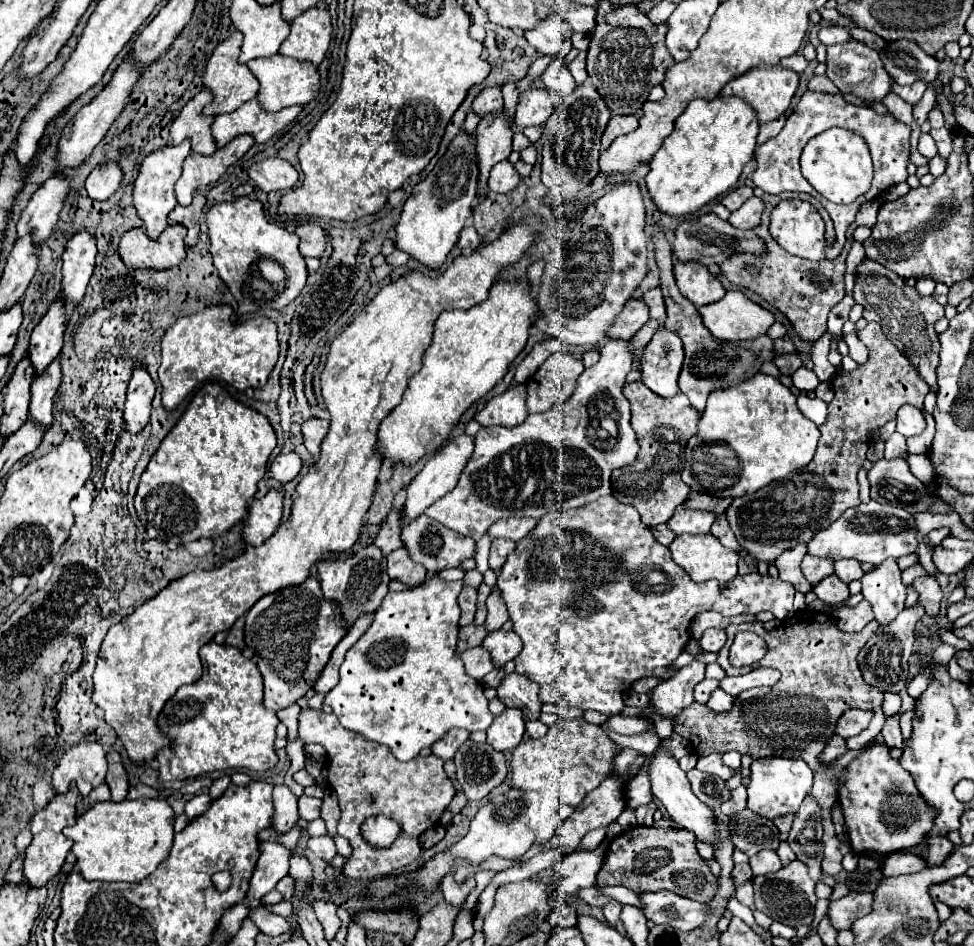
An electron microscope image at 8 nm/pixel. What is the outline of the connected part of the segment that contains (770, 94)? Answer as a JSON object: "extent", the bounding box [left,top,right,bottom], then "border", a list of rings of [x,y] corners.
{"extent":[720,65,798,125],"border":[[[760,65],[760,69],[756,67],[756,69],[748,71],[746,75],[730,81],[720,91],[720,97],[738,97],[738,99],[746,101],[754,109],[754,113],[758,117],[758,123],[766,125],[766,123],[770,123],[770,121],[784,115],[784,111],[788,109],[788,105],[790,105],[790,101],[792,101],[792,97],[796,93],[796,87],[798,87],[798,75],[794,71],[784,69],[780,65],[774,65],[774,67]]]}

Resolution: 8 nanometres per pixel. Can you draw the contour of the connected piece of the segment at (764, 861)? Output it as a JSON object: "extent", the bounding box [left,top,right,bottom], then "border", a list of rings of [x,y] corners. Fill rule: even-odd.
{"extent":[750,851,782,875],"border":[[[760,851],[750,859],[750,867],[754,875],[768,875],[782,869],[782,863],[774,851]]]}

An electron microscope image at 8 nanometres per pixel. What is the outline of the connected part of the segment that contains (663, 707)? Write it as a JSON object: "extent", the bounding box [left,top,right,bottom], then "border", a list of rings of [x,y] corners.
{"extent":[652,659,704,717],"border":[[[694,659],[690,665],[684,665],[672,675],[668,681],[660,681],[660,685],[652,691],[652,707],[658,709],[662,717],[678,715],[680,709],[694,703],[694,687],[704,679],[704,663]]]}

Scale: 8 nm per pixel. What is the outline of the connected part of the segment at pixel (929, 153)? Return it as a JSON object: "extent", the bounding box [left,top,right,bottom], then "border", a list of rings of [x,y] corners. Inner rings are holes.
{"extent":[918,135,938,159],"border":[[[922,135],[920,137],[920,143],[918,143],[918,151],[926,157],[926,159],[932,159],[938,151],[936,151],[936,143],[930,135]]]}

